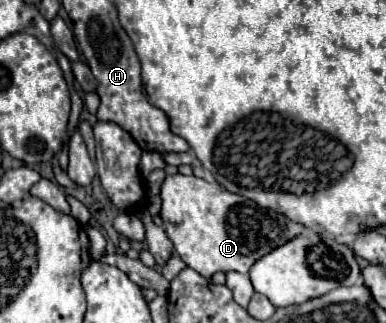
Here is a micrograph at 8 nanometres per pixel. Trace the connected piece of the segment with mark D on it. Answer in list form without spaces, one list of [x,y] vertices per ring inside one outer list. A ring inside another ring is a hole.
[[[167,175],[161,185],[161,199],[161,219],[167,237],[177,255],[203,277],[211,277],[217,271],[247,273],[269,249],[283,245],[289,237],[303,231],[303,225],[289,221],[285,215],[263,209],[255,201],[229,193],[219,183],[207,183],[195,175]]]

